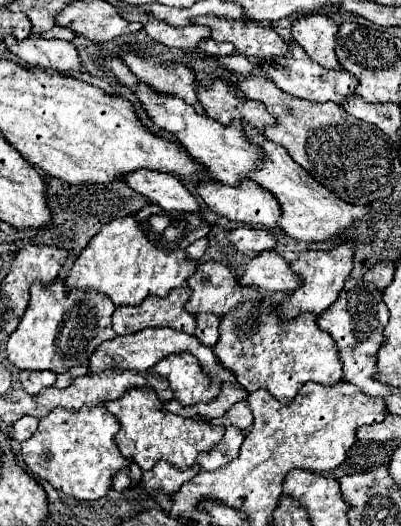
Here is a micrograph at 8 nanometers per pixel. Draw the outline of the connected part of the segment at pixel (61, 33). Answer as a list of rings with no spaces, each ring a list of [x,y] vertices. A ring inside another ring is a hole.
[[[54,26],[54,28],[50,28],[46,34],[42,34],[42,36],[46,36],[46,38],[58,38],[58,40],[72,40],[74,38],[74,32],[72,30],[66,30],[64,26]]]

